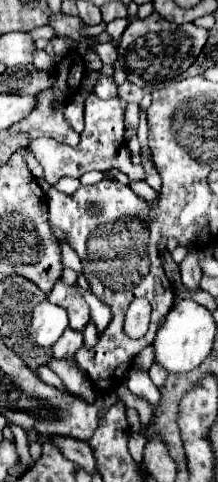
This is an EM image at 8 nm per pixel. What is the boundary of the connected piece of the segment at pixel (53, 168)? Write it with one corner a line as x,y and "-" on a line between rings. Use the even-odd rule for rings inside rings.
94,92
88,94
86,102
84,102
84,120
86,120
86,128
80,136
80,144
76,148
58,144
57,141
51,138
40,137
32,139
28,148
36,154
38,162
44,168
46,174
46,182
54,184
58,182
62,176
74,176
80,178
82,174
90,172
90,170
106,170
118,169
126,174
131,181
146,180
146,172
142,166
132,164
130,160
130,152
124,140
124,110
120,106
120,98
112,98
112,100
100,100
-
36,144
40,144
36,148

